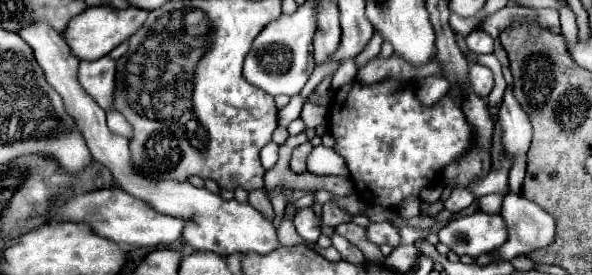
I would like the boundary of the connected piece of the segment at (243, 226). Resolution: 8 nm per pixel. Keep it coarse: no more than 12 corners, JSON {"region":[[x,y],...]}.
{"region":[[44,24],[22,28],[94,156],[118,186],[186,220],[222,258],[280,246],[248,202],[138,174],[130,142],[78,84],[80,60]]}

